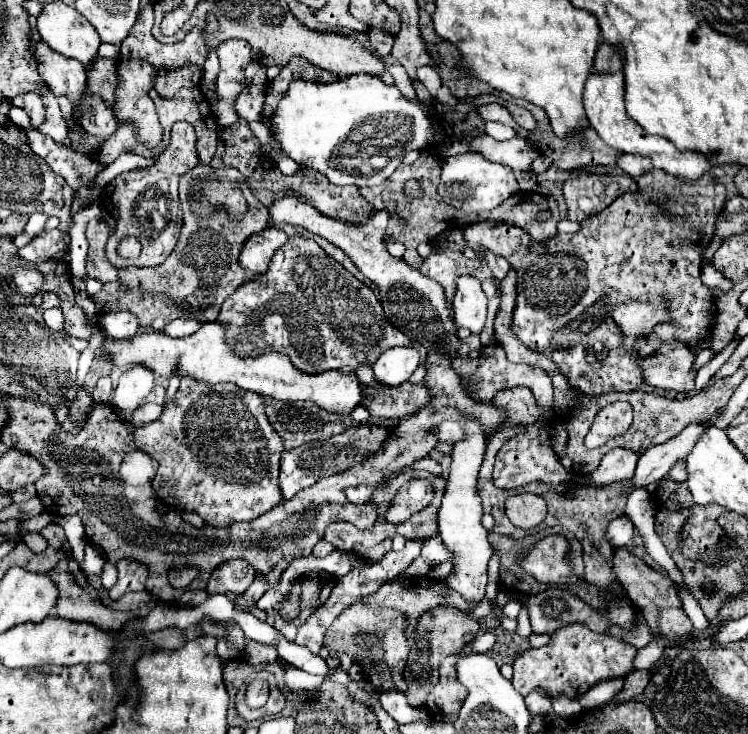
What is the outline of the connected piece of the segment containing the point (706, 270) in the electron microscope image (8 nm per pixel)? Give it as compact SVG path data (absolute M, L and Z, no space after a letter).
M712 262L704 264L704 268L702 268L702 280L704 280L706 286L714 286L714 288L720 288L724 292L732 290L732 282L720 270L716 270L716 266L712 266Z

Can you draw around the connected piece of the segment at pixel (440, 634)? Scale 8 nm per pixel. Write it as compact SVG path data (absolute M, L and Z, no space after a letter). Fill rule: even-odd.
M438 606L434 610L424 612L418 618L418 624L414 628L414 644L412 644L412 650L410 650L403 673L404 680L408 685L405 695L412 706L426 704L428 694L439 681L438 666L440 666L440 662L446 656L460 652L470 640L474 640L478 630L480 630L480 622L466 616L466 612L462 612L454 606ZM434 614L438 614L438 618L434 618Z

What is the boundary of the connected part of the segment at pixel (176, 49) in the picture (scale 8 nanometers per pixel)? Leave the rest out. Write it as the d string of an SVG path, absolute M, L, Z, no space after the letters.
M146 2L138 14L138 20L126 40L120 46L118 60L144 60L152 64L156 70L174 70L184 64L204 66L206 48L180 48L180 42L162 44L152 36L154 24L154 4Z

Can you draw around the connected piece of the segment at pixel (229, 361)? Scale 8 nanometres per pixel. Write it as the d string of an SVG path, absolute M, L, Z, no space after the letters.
M206 322L198 332L184 338L170 338L160 332L150 332L150 334L140 334L134 340L112 342L106 348L110 356L124 368L132 364L144 364L162 376L170 376L172 370L178 366L182 376L188 374L192 378L212 384L236 382L240 388L268 394L284 402L310 400L334 414L350 414L364 396L362 386L354 372L330 370L322 374L304 374L298 368L294 368L284 354L278 352L262 354L258 358L238 358L228 350L224 340L224 326L220 326L218 322Z

